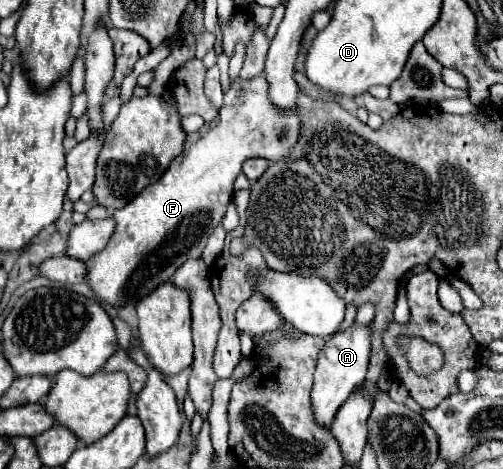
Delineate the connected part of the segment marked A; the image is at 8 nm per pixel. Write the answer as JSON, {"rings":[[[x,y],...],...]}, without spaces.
{"rings":[[[350,325],[344,333],[326,341],[324,349],[320,351],[316,373],[314,373],[314,387],[312,387],[312,411],[316,423],[324,429],[330,429],[336,411],[342,403],[350,397],[354,387],[364,381],[368,371],[368,357],[370,357],[370,327],[356,327]]]}

